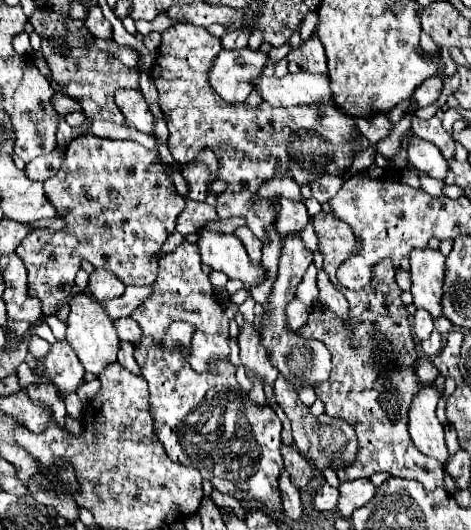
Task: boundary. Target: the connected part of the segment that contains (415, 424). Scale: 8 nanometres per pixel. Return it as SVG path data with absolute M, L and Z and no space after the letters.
M422 385L412 399L408 411L408 431L412 443L424 453L440 463L446 463L448 449L444 443L444 429L436 419L436 405L438 405L438 391L432 385Z

